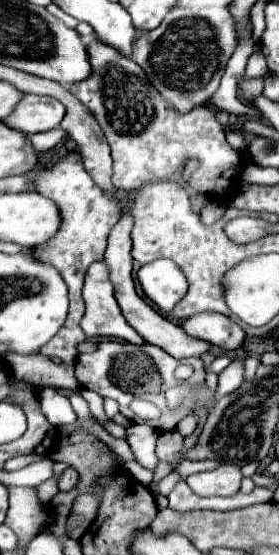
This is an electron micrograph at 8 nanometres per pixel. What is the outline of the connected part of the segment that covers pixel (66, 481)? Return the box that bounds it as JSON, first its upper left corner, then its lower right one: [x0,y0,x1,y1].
[57,468,77,492]

